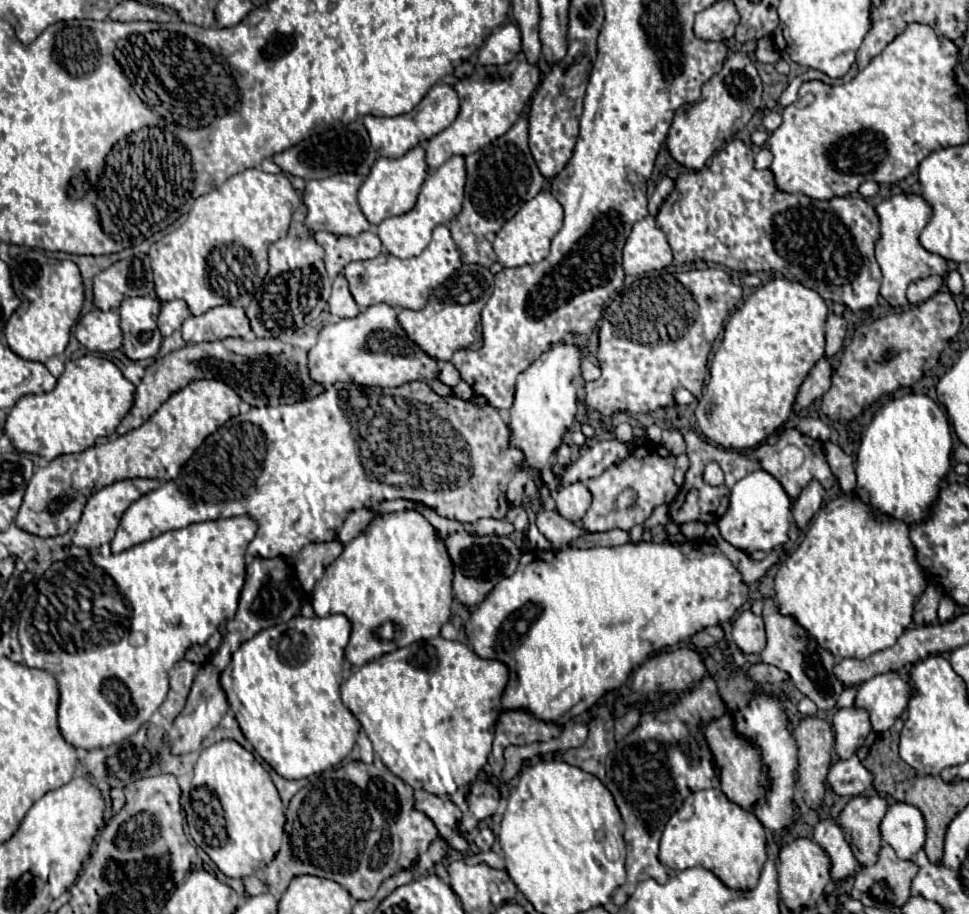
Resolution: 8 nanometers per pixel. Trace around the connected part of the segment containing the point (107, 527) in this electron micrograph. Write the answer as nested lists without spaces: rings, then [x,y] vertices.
[[[122,479],[122,481],[110,483],[104,489],[96,491],[88,499],[88,503],[84,507],[82,519],[80,519],[80,523],[76,527],[76,533],[72,537],[74,545],[86,547],[86,549],[98,549],[100,545],[110,543],[112,537],[114,537],[114,533],[116,533],[116,527],[120,523],[120,517],[126,511],[126,507],[130,507],[130,503],[134,503],[136,499],[140,499],[144,493],[154,491],[158,487],[160,487],[160,481],[158,479]]]

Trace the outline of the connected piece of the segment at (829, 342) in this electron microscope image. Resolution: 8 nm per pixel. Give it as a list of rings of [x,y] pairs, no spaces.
[[[828,315],[826,321],[826,357],[834,357],[844,343],[846,321],[840,315]]]

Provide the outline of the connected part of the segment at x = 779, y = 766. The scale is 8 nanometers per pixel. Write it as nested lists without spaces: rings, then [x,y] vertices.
[[[758,693],[756,699],[752,699],[748,703],[746,709],[734,713],[734,727],[740,735],[748,737],[756,747],[762,749],[762,763],[768,767],[770,771],[770,779],[772,779],[772,787],[768,789],[768,801],[766,805],[758,805],[754,807],[754,815],[762,821],[764,827],[768,827],[774,837],[782,835],[794,821],[794,805],[792,805],[792,791],[794,791],[794,783],[796,783],[796,743],[792,733],[788,731],[788,721],[786,721],[786,713],[780,705],[778,699],[768,697],[764,693]]]

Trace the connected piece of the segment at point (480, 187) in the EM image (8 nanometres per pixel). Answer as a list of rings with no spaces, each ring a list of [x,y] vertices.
[[[520,117],[518,123],[514,123],[514,127],[506,135],[498,137],[496,141],[482,147],[480,151],[466,155],[464,159],[466,159],[466,173],[468,173],[464,205],[462,205],[462,211],[454,219],[450,219],[448,229],[462,253],[464,263],[480,263],[484,267],[490,267],[496,261],[492,241],[498,229],[510,217],[516,215],[522,203],[538,195],[544,185],[544,177],[538,171],[528,149],[526,117]]]

